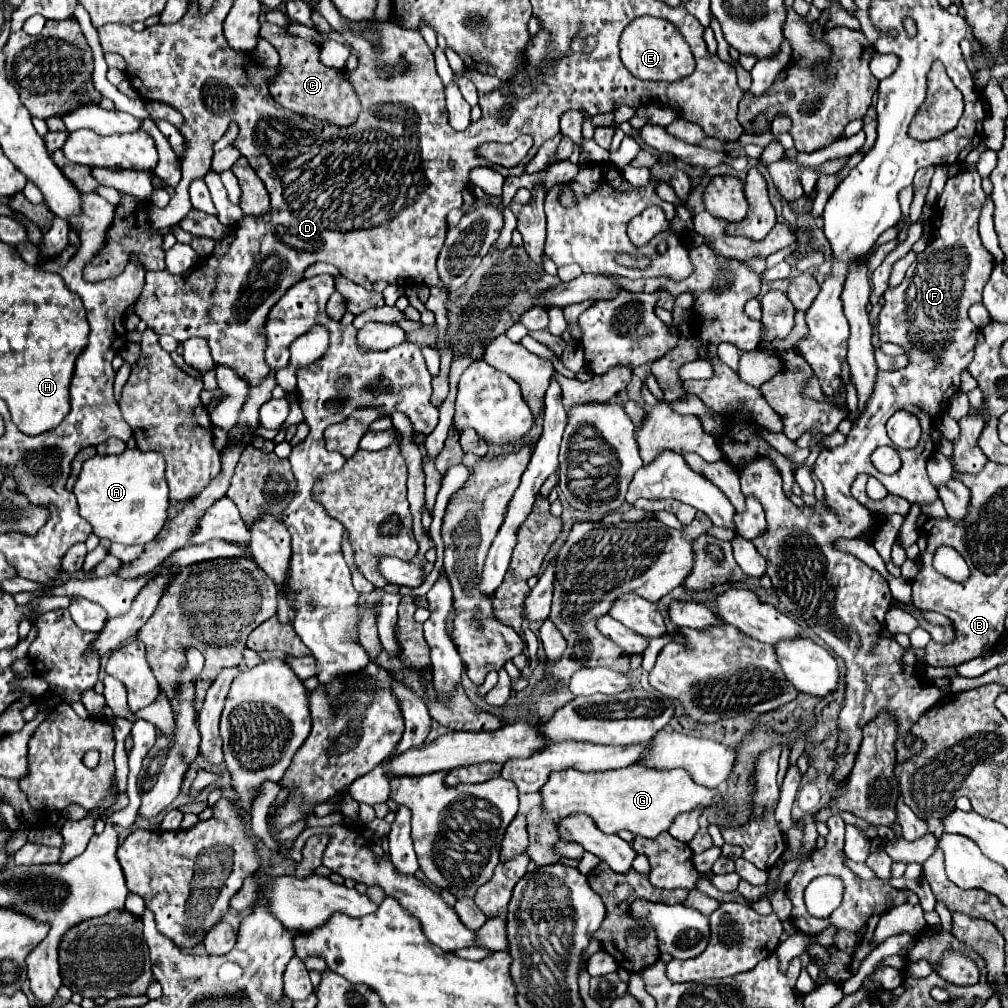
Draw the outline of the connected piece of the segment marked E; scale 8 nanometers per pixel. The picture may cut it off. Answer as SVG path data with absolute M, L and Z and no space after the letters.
M637 17L633 19L619 41L621 47L621 61L637 79L647 81L679 81L695 71L693 53L683 41L683 35L675 25L663 21L659 17Z

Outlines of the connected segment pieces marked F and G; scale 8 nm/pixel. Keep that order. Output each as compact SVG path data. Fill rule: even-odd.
M963 171L951 177L945 183L939 201L933 205L935 219L931 223L933 239L929 247L917 255L915 265L907 269L903 283L885 291L885 305L879 313L879 339L905 347L911 361L899 371L879 371L875 393L871 395L863 417L847 435L845 445L823 449L819 453L815 475L823 479L823 503L817 501L813 507L793 505L783 493L779 471L767 457L759 457L739 469L743 495L755 495L765 509L767 529L763 535L755 537L753 543L767 561L767 575L777 597L785 603L787 613L803 625L809 625L847 665L847 691L839 715L839 745L833 755L833 779L837 783L849 777L861 745L861 731L881 711L887 711L897 719L899 737L895 741L895 751L897 763L903 763L923 745L923 741L915 741L911 749L905 749L903 735L927 709L931 709L933 703L941 699L941 691L923 683L923 679L919 681L915 669L903 669L905 649L897 641L881 637L885 615L893 603L887 581L861 559L835 549L835 541L869 541L879 527L879 521L871 517L869 509L851 497L849 489L859 473L873 475L897 497L937 497L925 471L927 459L935 453L935 443L931 441L929 431L935 427L937 415L947 409L949 399L959 391L961 371L973 359L977 329L973 329L967 309L981 301L983 287L993 271L993 257L983 247L977 231L977 219L985 199L987 195L981 189L981 177L977 171ZM901 409L919 417L921 439L915 449L897 449L903 461L901 469L895 475L883 475L873 467L869 457L879 445L893 447L885 423Z
M631 765L625 769L613 769L613 771L601 771L601 773L583 773L577 769L551 773L547 785L541 789L541 795L543 795L545 813L557 811L559 817L567 817L571 813L587 813L603 833L619 833L627 829L633 835L643 835L649 839L655 839L659 833L667 831L671 823L683 813L691 813L695 809L705 811L713 805L717 807L717 813L719 813L719 807L721 807L719 789L707 789L703 785L697 785L685 769L651 769L645 765Z

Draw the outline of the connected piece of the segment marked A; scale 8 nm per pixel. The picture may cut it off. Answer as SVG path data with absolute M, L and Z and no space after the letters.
M127 449L121 455L95 455L93 459L87 459L83 463L73 493L79 501L79 513L87 517L93 527L93 533L99 539L109 539L111 543L123 545L147 545L157 537L167 519L169 487L165 481L165 459L161 453L143 453L139 449Z

